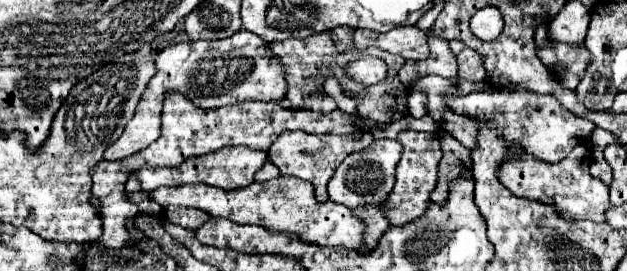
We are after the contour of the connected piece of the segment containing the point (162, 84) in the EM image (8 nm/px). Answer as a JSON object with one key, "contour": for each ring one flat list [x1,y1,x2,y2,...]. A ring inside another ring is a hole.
{"contour":[[245,29,219,41,185,41,169,45,155,55,157,73,149,81,133,119,127,123,123,135,105,149,105,161,119,161,149,147,161,135,161,109,169,93,181,93,199,109,217,109,223,105,243,101,281,101,285,99,285,77,281,65,273,59,269,47,261,37]]}

